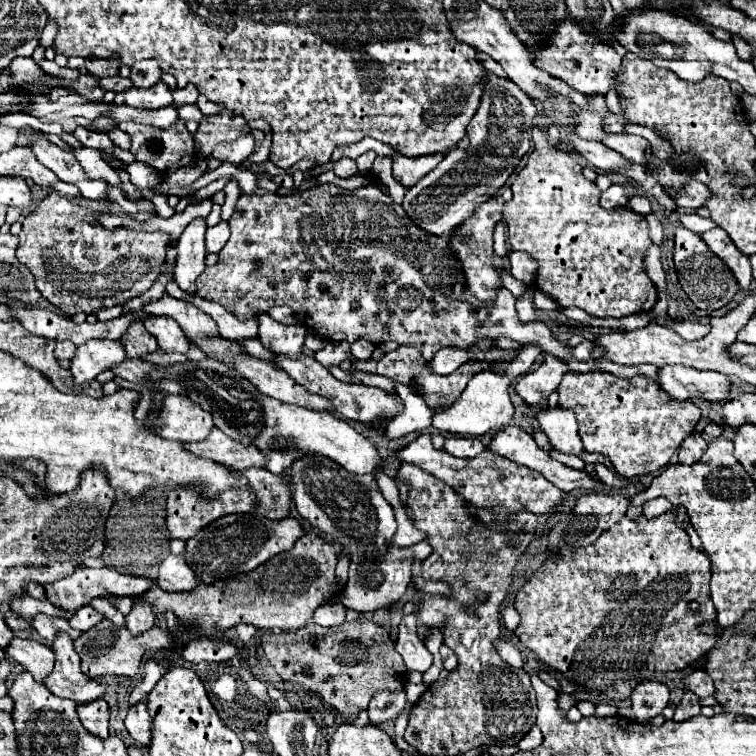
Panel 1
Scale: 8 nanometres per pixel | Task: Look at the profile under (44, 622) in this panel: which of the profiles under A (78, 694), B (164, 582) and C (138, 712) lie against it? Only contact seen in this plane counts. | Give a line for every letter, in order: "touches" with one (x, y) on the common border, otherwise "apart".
A: touches (62, 633)
B: apart
C: apart

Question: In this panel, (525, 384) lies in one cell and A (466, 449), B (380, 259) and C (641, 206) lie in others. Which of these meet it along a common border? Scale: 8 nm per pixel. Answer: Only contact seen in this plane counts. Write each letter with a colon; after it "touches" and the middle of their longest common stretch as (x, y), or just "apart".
A: apart
B: touches (553, 356)
C: apart

